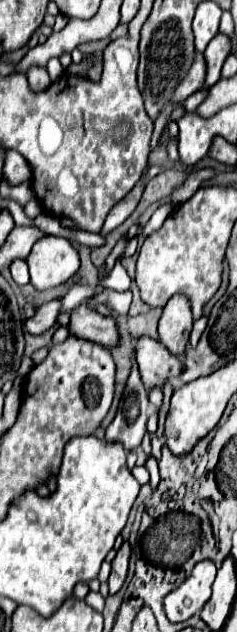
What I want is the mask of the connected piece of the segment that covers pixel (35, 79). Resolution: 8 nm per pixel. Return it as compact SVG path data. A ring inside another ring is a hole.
M30 68L26 72L26 78L28 78L32 90L46 90L50 86L50 78L48 78L46 68Z

